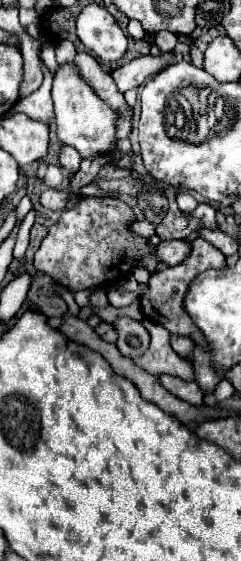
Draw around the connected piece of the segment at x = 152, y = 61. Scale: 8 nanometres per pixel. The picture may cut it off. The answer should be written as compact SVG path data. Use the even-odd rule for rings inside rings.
M162 53L160 57L152 57L152 55L146 55L146 57L138 57L138 59L132 59L130 63L118 67L116 71L112 71L112 79L116 83L116 87L126 93L128 89L134 89L134 87L140 87L150 75L158 73L162 67L166 67L170 61L172 61L174 53Z

